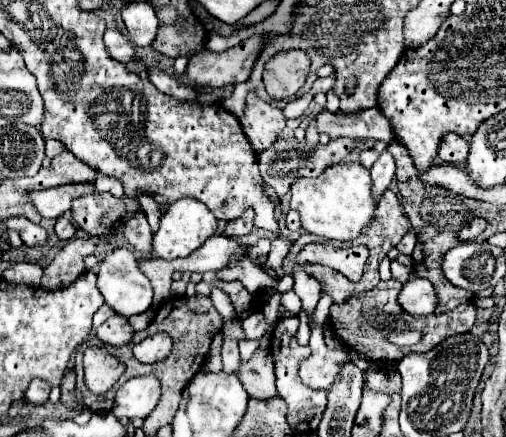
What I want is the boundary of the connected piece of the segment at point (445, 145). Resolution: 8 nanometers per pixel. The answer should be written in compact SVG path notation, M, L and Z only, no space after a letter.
M448 134L444 136L442 144L440 144L440 152L438 156L448 162L448 164L454 164L454 166L462 166L466 162L466 156L468 156L468 150L470 150L470 144L458 136L458 134Z

